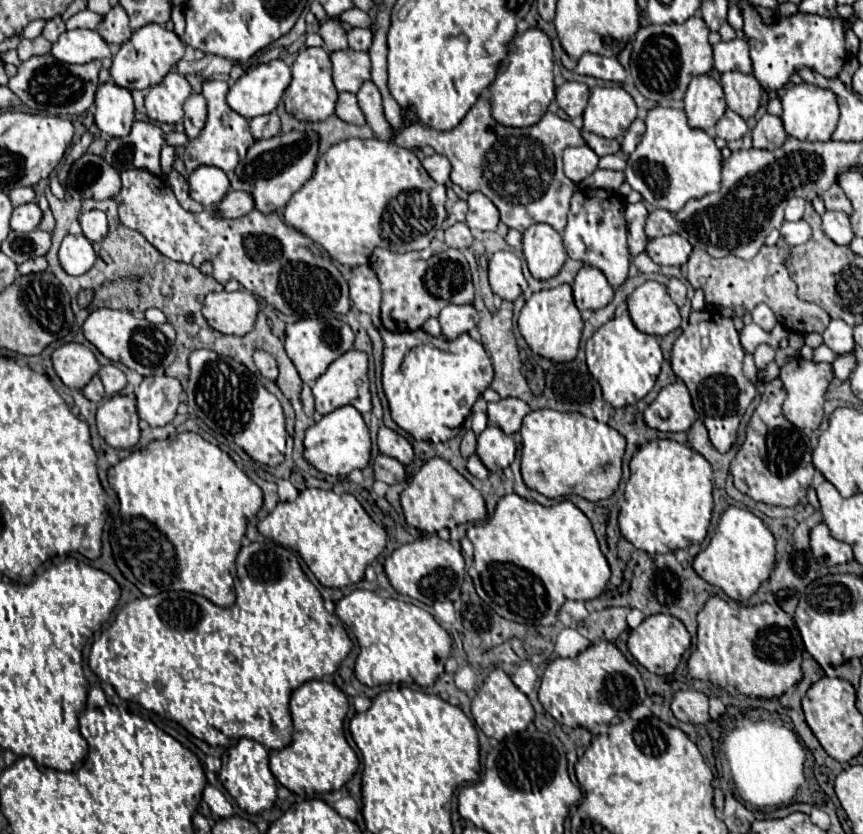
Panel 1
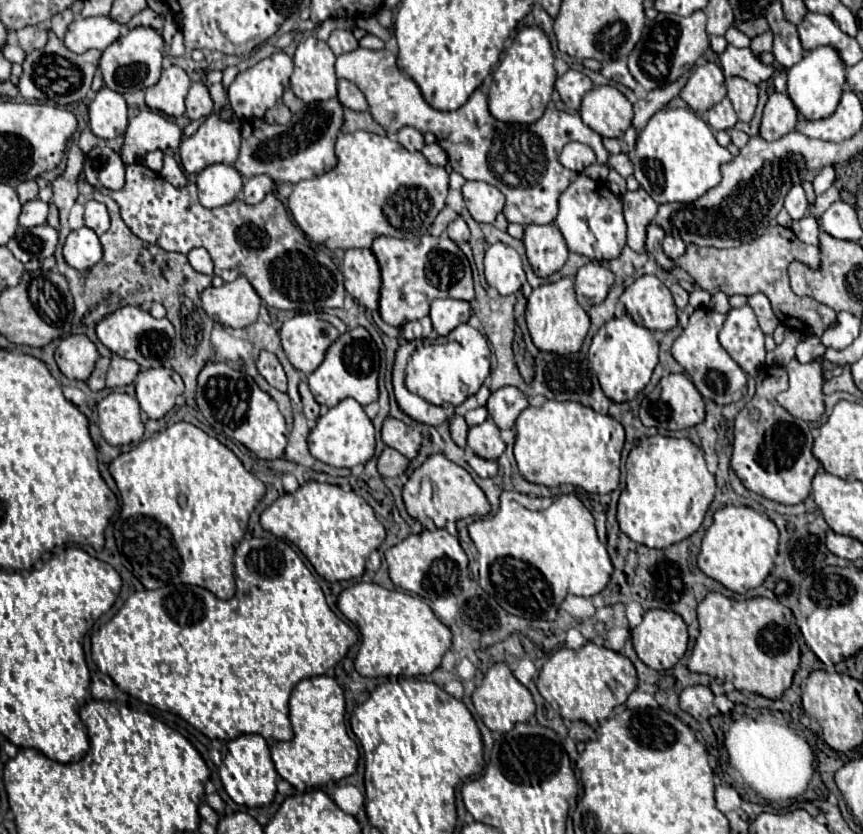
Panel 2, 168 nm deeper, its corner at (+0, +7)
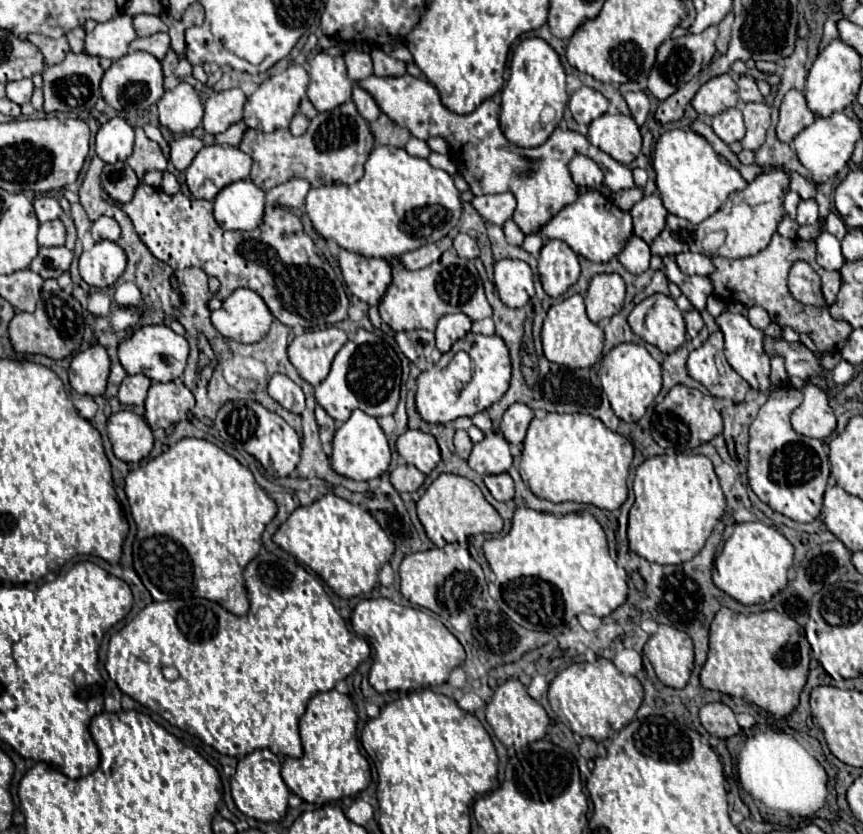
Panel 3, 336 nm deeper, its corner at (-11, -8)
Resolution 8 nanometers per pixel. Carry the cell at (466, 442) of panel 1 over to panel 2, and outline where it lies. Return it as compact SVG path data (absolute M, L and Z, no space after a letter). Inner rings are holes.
M455 415L449 423L451 423L451 437L453 437L455 445L467 447L467 431L469 431L469 427L467 427L467 423L465 423L465 417Z

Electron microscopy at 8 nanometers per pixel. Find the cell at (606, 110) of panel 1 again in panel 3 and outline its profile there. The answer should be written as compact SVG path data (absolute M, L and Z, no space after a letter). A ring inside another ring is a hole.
M602 114L596 118L590 124L588 140L624 166L634 162L642 148L640 128L624 114Z

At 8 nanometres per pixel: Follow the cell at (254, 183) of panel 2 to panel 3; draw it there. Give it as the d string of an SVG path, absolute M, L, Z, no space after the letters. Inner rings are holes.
M294 178L288 180L276 188L272 188L270 192L266 192L266 200L268 206L288 206L288 208L300 208L300 204L304 204L306 194L310 190L310 182L302 180L302 178Z

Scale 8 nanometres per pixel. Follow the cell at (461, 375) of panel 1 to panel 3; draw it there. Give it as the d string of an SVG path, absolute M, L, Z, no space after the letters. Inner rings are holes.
M468 332L448 354L418 378L416 408L426 422L448 424L460 416L474 416L498 402L510 384L510 354L500 336Z

